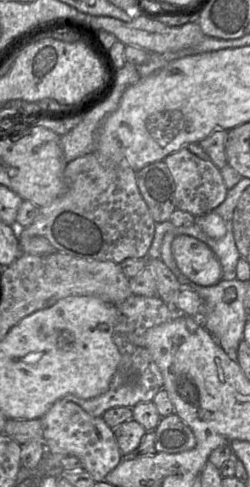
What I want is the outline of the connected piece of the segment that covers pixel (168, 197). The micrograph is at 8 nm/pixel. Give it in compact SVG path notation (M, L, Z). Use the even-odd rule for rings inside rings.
M164 160L137 171L137 184L156 223L169 221L176 210L174 180Z

